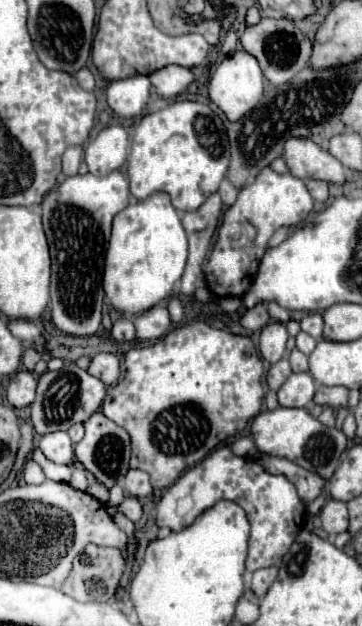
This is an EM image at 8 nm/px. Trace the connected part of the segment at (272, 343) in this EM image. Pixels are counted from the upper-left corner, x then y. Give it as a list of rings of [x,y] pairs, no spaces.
[[[268,323],[262,333],[260,333],[260,353],[266,361],[276,363],[282,359],[284,351],[286,351],[286,343],[288,341],[288,331],[284,323]]]

